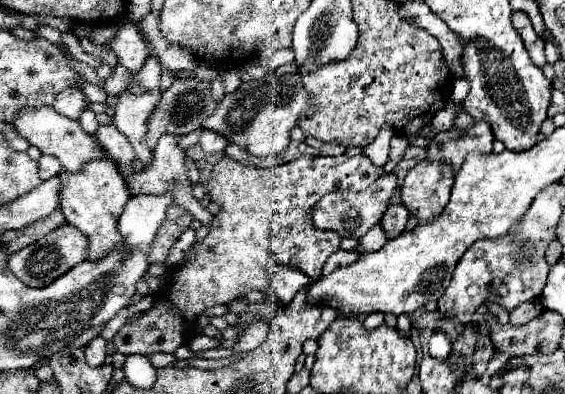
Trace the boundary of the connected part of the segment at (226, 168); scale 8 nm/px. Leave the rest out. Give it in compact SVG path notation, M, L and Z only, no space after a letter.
M363 154L357 156L301 156L293 162L285 162L275 168L251 168L245 166L229 156L223 156L211 170L211 178L207 188L217 188L217 192L211 192L211 200L221 206L221 212L213 218L209 236L195 242L189 252L193 252L193 258L189 264L179 264L175 270L171 270L169 276L163 278L165 284L161 292L155 294L153 306L143 312L137 320L127 322L113 338L113 344L117 352L121 354L157 354L157 352L169 352L173 354L179 346L187 346L193 340L193 324L199 314L203 314L207 308L217 304L229 304L241 296L247 296L251 290L265 292L271 286L271 274L267 272L269 254L273 254L279 264L297 268L311 280L317 280L321 276L321 268L325 260L339 250L341 236L331 230L315 230L311 222L311 206L325 194L333 190L347 190L347 188L367 188L371 182L375 182L383 174L381 168L375 168L371 160Z

